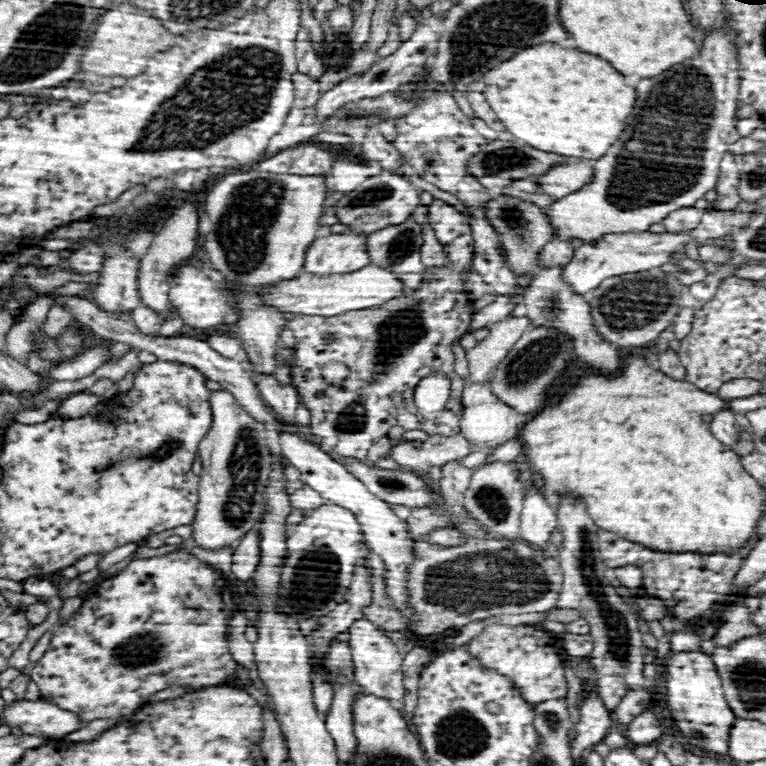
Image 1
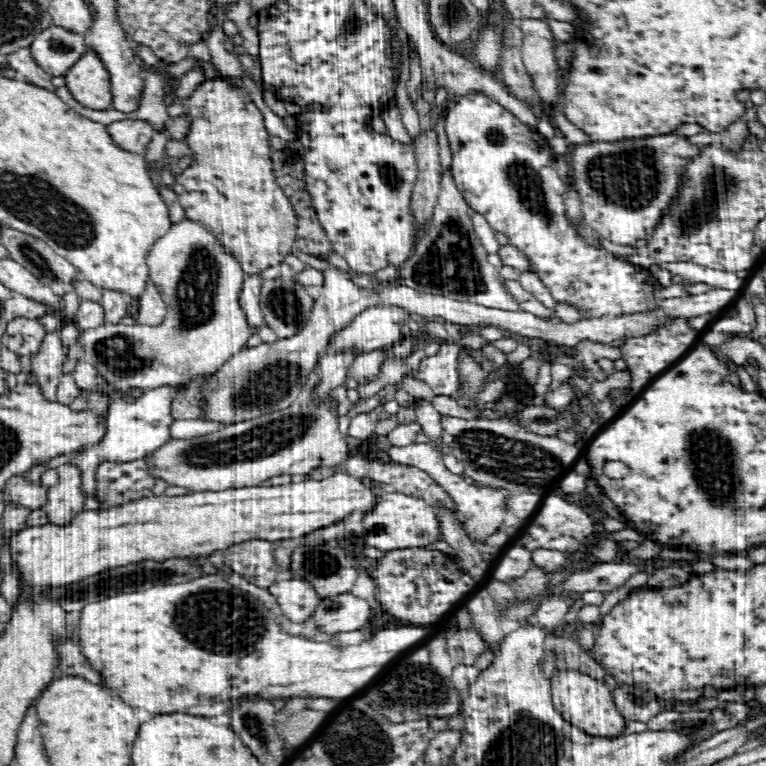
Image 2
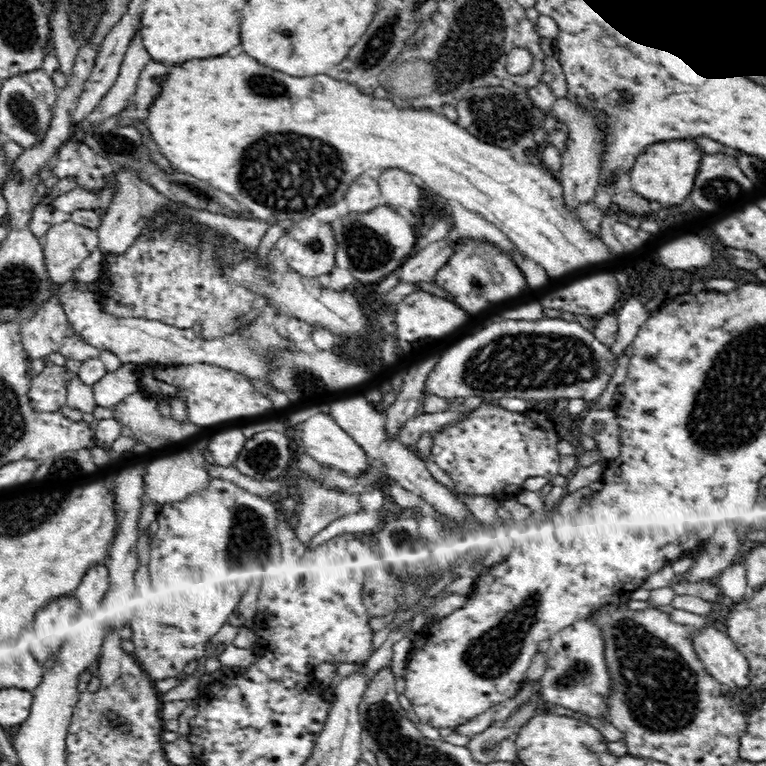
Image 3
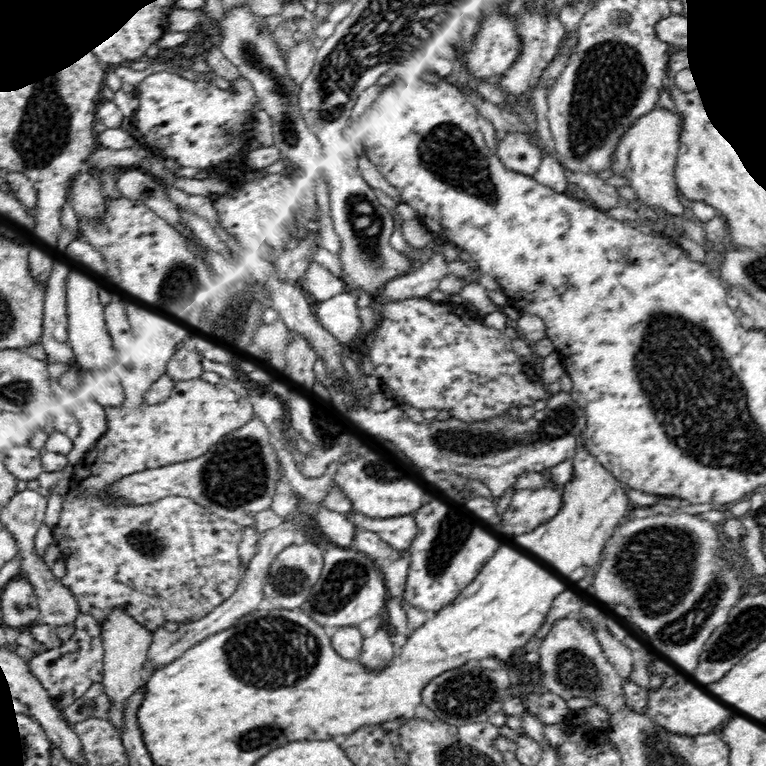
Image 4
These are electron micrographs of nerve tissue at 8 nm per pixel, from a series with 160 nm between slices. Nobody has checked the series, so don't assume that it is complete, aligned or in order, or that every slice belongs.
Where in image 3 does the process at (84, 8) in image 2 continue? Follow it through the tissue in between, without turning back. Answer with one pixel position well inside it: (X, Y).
(9, 707)

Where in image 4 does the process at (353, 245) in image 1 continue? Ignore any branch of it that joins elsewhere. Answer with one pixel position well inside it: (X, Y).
(381, 486)

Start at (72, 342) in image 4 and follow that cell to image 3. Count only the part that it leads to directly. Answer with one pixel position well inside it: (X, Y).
(39, 742)

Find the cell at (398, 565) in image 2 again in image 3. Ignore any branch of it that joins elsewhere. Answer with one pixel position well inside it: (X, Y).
(421, 267)

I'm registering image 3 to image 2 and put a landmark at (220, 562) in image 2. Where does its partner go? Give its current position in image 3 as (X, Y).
(277, 236)

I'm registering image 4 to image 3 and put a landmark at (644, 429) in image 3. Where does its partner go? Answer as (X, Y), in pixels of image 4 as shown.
(598, 372)

